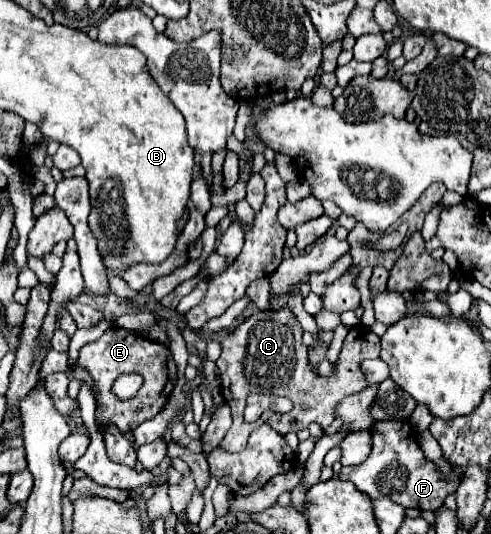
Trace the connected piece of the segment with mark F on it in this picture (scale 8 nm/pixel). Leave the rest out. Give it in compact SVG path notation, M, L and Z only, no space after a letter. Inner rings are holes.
M379 421L377 425L371 427L371 433L373 433L371 455L367 457L367 461L363 461L363 465L343 467L341 479L351 481L359 491L367 493L371 501L375 497L389 497L391 501L395 501L405 509L421 509L421 511L441 509L445 497L449 493L455 493L455 489L459 487L457 475L461 473L461 469L455 467L451 479L445 481L437 465L423 455L407 421Z

